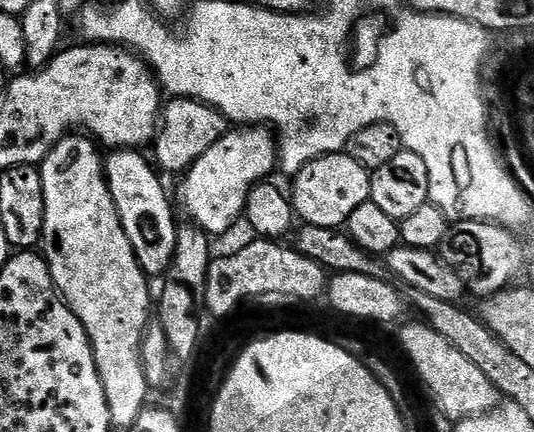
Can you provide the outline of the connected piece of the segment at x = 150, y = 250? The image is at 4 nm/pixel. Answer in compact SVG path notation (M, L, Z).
M115 149L111 154L114 155L111 158L109 155L104 162L106 183L110 185L112 200L116 204L116 212L120 216L120 224L136 252L136 260L147 276L165 275L166 271L170 269L171 260L174 259L176 236L179 228L179 223L174 222L174 210L170 207L170 198L166 195L166 186L158 179L160 177L159 171L152 165L151 159L147 155L147 159L142 155L145 153L138 150Z

